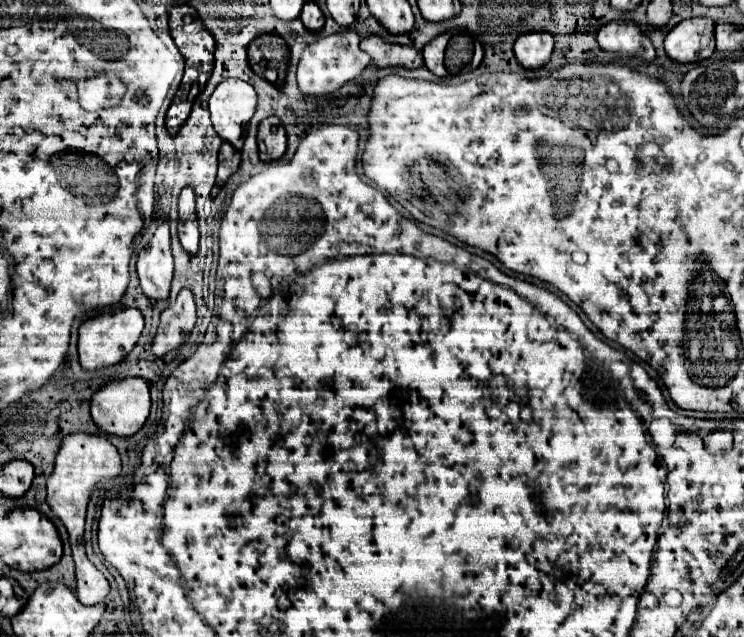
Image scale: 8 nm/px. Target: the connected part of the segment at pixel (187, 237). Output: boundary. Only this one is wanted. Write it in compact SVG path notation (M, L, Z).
M184 188L180 192L178 200L178 238L182 248L188 254L196 254L200 246L200 232L198 232L198 216L196 216L196 206L194 206L194 192L192 188Z

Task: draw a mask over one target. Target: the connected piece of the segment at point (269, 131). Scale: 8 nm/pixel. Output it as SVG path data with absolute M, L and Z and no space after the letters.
M270 116L258 126L258 150L262 162L280 160L286 152L286 132L276 116Z

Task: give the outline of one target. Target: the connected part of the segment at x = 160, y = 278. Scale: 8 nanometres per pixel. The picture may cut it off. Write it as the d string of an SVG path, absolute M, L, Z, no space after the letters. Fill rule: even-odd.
M162 222L150 244L138 254L136 262L140 286L150 300L168 300L174 276L174 260L170 252L168 222Z

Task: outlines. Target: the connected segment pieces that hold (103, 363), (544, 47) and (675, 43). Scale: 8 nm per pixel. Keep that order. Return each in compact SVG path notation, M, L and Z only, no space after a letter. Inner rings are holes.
M126 308L116 314L104 314L104 316L86 320L80 326L80 338L78 338L80 366L84 370L100 370L100 368L116 366L132 352L142 330L144 330L144 318L136 308Z
M530 32L516 40L514 54L524 70L540 70L550 62L552 46L554 40L548 32Z
M692 18L676 24L664 40L664 50L678 64L708 60L714 54L714 22L708 18Z

